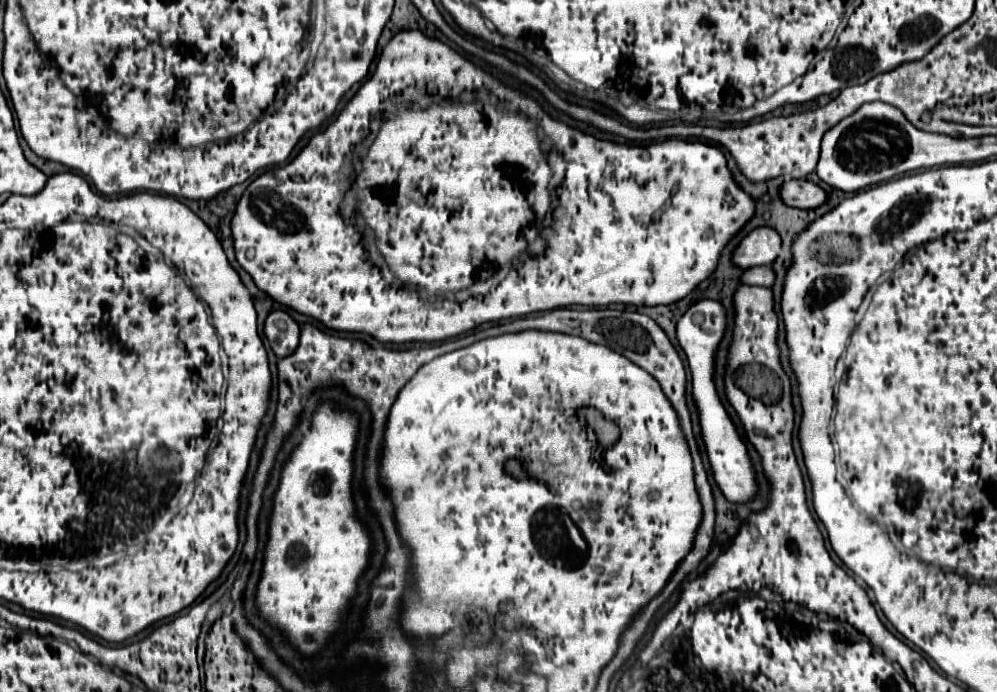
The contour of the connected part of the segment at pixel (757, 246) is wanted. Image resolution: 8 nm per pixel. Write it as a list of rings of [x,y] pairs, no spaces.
[[[755,228],[743,238],[733,254],[733,262],[741,268],[773,264],[781,252],[781,236],[773,228]]]

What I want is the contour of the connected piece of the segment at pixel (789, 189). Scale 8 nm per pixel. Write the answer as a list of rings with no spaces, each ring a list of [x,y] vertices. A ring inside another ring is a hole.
[[[785,180],[781,188],[781,198],[793,208],[817,210],[827,202],[827,192],[809,180]]]

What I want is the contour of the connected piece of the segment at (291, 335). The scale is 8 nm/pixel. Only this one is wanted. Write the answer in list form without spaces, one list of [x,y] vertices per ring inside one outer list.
[[[277,310],[277,312],[271,312],[267,316],[265,336],[267,336],[273,352],[277,354],[277,358],[291,356],[297,350],[299,332],[301,330],[299,330],[297,322],[289,314]]]

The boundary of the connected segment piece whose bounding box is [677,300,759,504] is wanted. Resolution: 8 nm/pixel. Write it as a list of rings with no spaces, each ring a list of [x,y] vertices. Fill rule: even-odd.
[[[701,300],[693,304],[685,316],[677,324],[677,338],[681,348],[687,354],[691,374],[693,374],[693,398],[699,406],[701,416],[701,428],[703,428],[703,440],[709,454],[709,464],[715,474],[715,482],[725,494],[729,502],[745,504],[755,498],[759,492],[759,484],[755,480],[755,468],[747,450],[747,444],[741,440],[737,426],[733,424],[729,412],[725,410],[717,388],[715,388],[715,356],[717,348],[725,336],[725,322],[727,322],[727,310],[721,302],[715,300]]]

